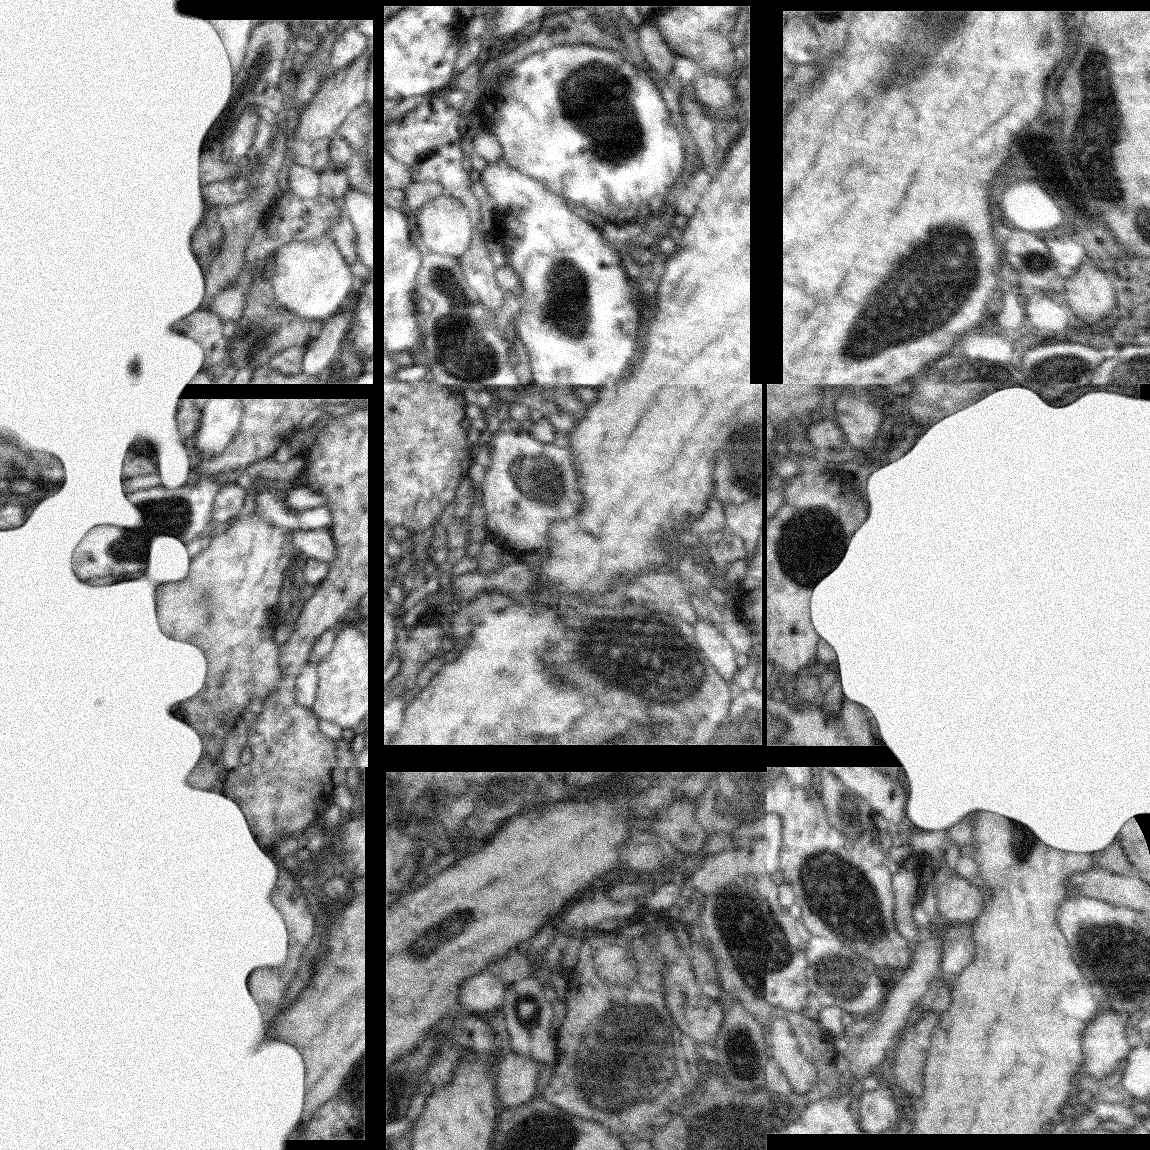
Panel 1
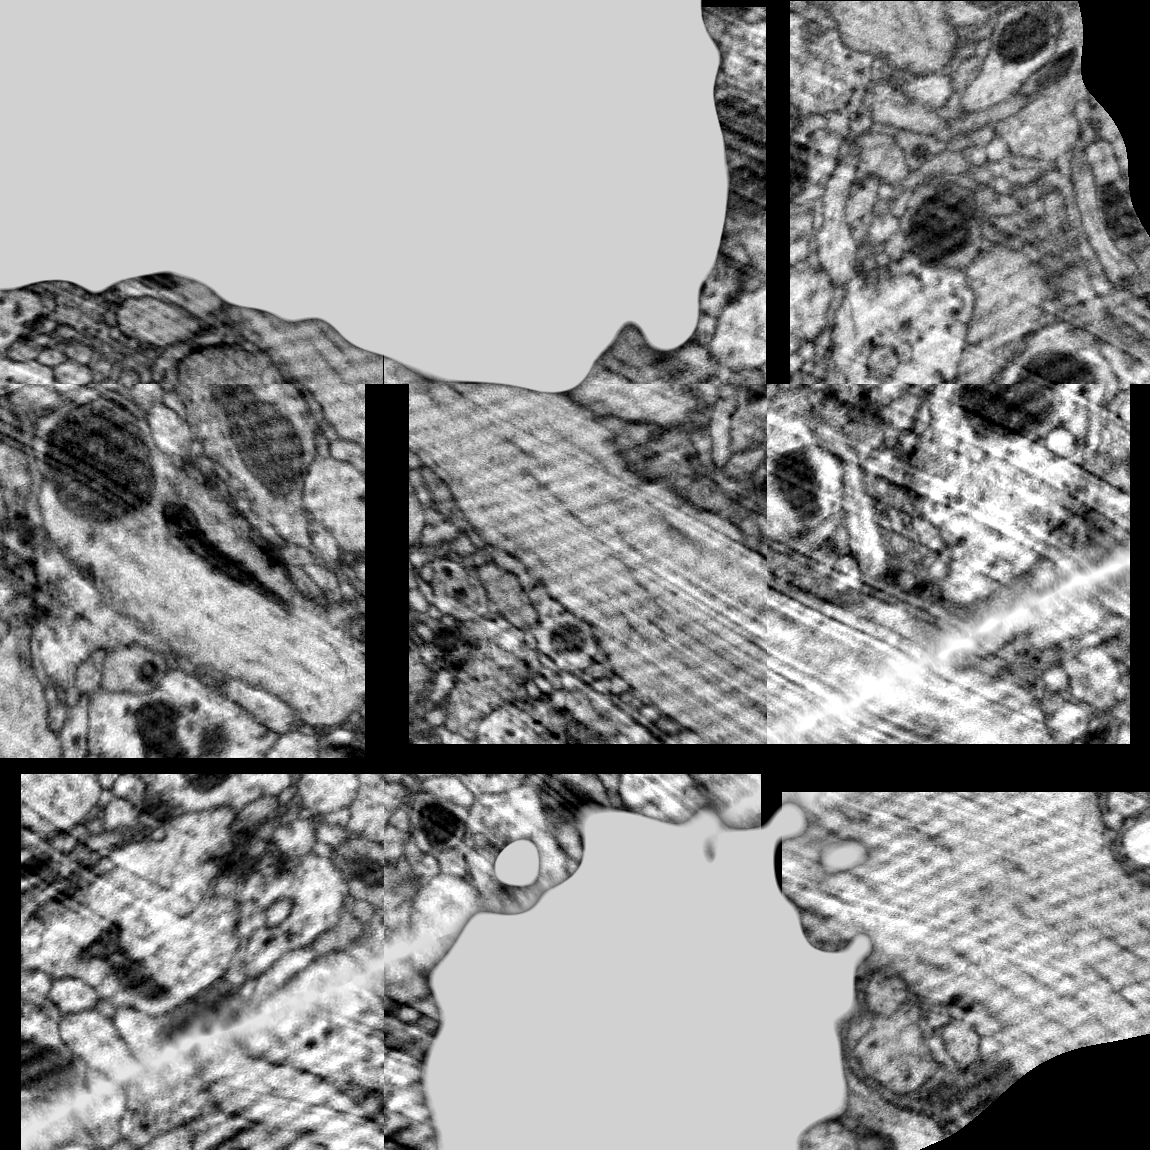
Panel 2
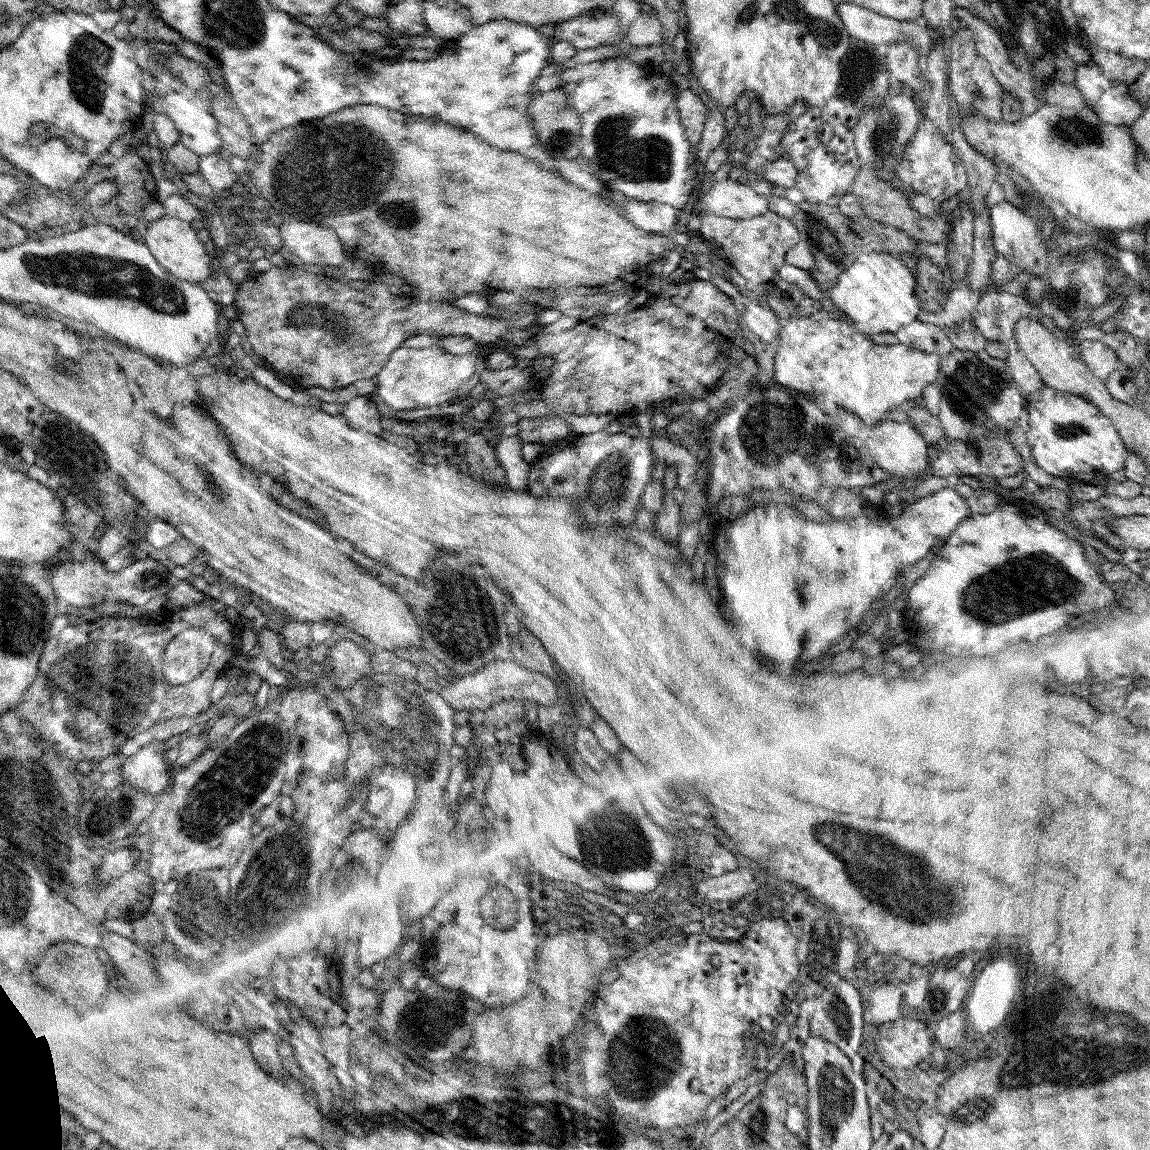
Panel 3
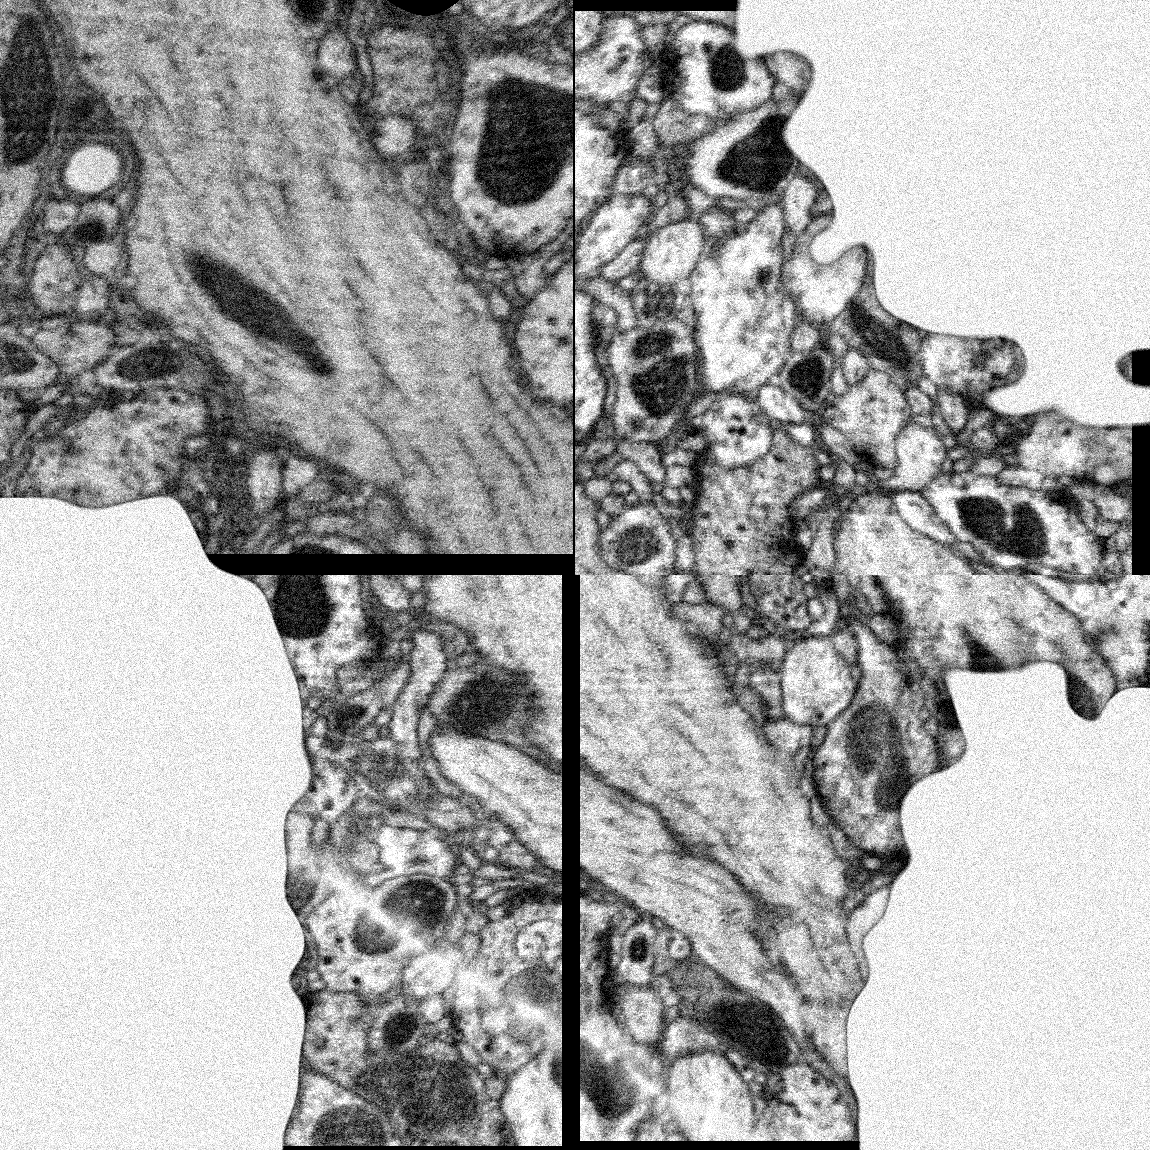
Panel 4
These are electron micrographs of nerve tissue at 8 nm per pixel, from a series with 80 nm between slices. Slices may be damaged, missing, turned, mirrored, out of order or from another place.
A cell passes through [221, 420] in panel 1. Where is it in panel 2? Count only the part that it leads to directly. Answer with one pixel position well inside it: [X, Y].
[328, 781]

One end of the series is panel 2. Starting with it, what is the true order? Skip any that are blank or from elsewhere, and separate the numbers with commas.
2, 4, 3, 1

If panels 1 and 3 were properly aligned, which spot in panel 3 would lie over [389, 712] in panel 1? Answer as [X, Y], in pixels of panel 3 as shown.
[359, 420]

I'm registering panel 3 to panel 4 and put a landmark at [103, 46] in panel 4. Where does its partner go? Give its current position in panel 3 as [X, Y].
[1109, 978]

